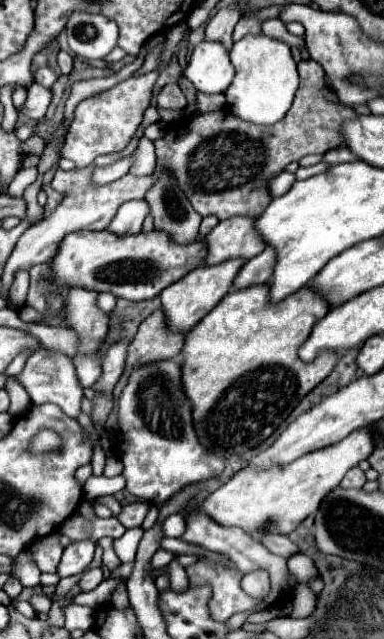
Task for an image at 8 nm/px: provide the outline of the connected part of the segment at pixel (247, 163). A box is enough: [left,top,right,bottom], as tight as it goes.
[154,61,356,217]

